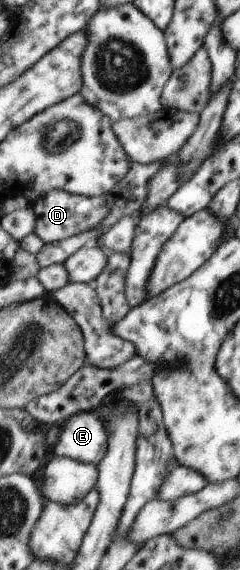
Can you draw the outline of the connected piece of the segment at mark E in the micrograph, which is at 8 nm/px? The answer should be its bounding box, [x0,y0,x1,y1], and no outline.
[54,412,108,466]

